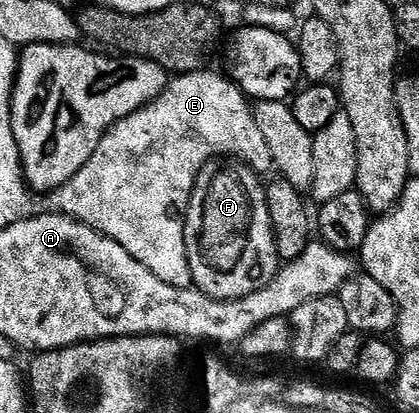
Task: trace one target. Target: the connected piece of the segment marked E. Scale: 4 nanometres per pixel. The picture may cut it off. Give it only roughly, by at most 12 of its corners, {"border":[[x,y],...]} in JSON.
{"border":[[178,74],[17,222],[66,214],[192,287],[208,162],[272,171],[232,77]]}

